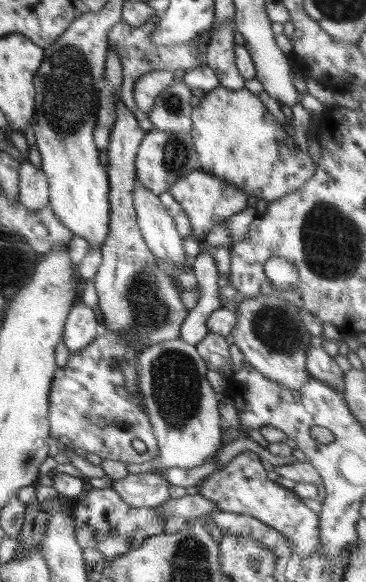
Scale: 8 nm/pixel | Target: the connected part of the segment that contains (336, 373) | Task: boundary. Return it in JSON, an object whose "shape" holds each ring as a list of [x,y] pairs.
{"shape":[[[313,336],[307,350],[306,368],[311,376],[325,382],[336,392],[343,395],[345,391],[345,380],[343,371],[340,369],[334,357],[328,355],[322,348],[324,338]]]}

